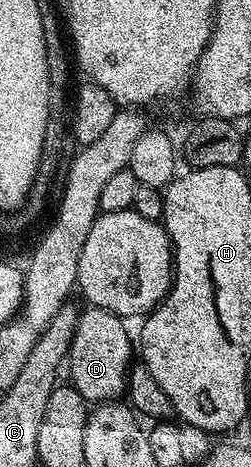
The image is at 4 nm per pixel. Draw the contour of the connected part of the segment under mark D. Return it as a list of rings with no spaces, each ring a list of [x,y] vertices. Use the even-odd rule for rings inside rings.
[[[87,306],[79,313],[77,330],[73,334],[69,353],[69,384],[87,402],[111,402],[124,395],[125,381],[133,364],[133,336],[132,333],[131,336],[127,333],[123,324],[126,324],[124,317],[115,316],[104,308]]]

